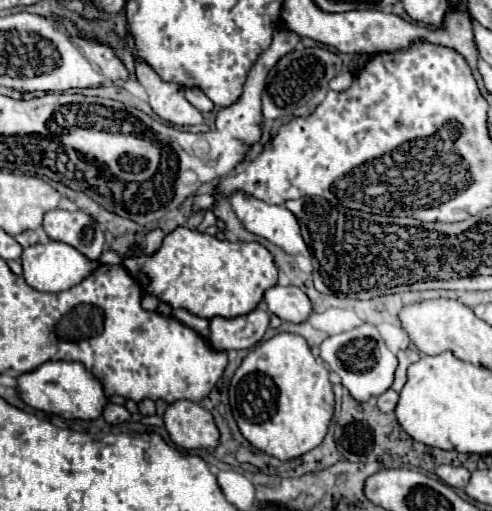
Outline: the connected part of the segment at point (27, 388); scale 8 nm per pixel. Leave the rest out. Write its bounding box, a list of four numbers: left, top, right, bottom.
[16,363,106,419]

